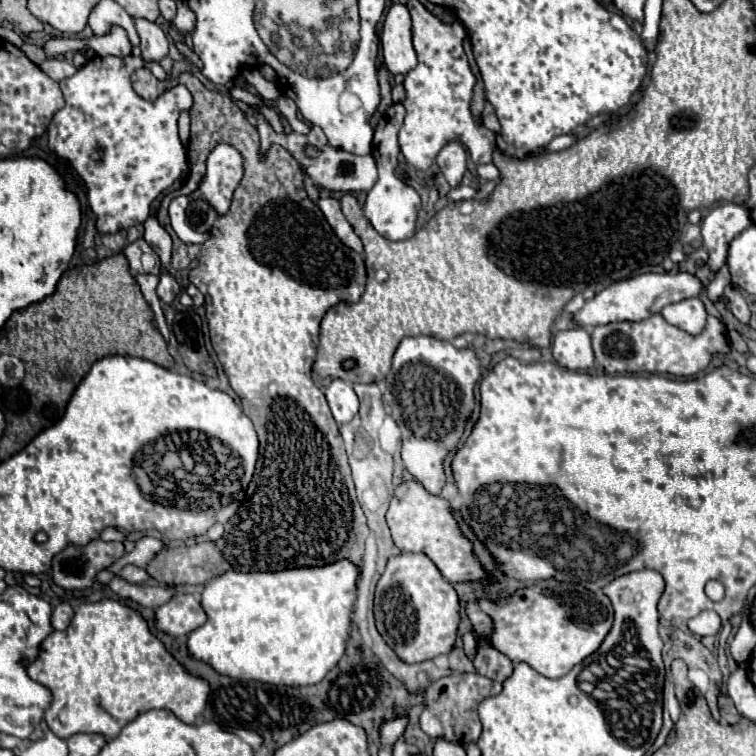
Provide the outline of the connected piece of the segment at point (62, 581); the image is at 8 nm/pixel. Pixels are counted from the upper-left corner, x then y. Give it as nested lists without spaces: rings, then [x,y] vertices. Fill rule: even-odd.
[[[90,541],[84,549],[68,545],[60,551],[54,561],[54,583],[64,589],[86,589],[94,583],[98,571],[112,565],[116,559],[124,557],[124,545],[118,541]]]

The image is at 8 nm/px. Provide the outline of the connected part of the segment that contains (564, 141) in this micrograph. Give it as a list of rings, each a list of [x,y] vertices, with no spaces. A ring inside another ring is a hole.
[[[560,135],[560,137],[556,137],[550,145],[548,145],[548,151],[560,151],[560,149],[566,149],[566,147],[570,147],[574,141],[576,141],[578,137],[576,135]]]

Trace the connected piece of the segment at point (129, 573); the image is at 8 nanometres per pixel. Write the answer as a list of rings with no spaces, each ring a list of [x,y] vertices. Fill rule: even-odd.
[[[126,565],[122,571],[120,571],[120,577],[126,579],[128,583],[144,583],[148,579],[148,573],[136,565]]]

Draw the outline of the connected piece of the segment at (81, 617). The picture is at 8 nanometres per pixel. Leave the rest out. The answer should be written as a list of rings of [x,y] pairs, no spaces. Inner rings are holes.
[[[102,599],[96,603],[80,605],[66,631],[52,631],[42,641],[40,655],[28,667],[28,675],[52,691],[54,699],[46,709],[44,719],[60,739],[68,739],[74,733],[102,733],[106,737],[116,737],[124,725],[150,709],[170,709],[180,721],[194,723],[208,701],[208,681],[202,677],[192,677],[192,673],[188,673],[188,669],[184,669],[184,665],[180,665],[180,661],[176,661],[168,649],[164,649],[162,641],[150,633],[146,619],[136,609],[116,599]],[[102,715],[104,727],[96,725],[96,719],[102,719]]]

